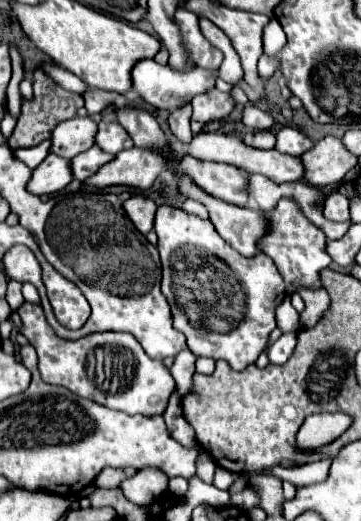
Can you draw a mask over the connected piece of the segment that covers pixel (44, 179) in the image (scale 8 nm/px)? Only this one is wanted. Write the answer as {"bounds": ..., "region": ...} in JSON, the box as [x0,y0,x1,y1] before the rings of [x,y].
{"bounds":[27,156,73,196],"region":[[[47,156],[31,174],[27,182],[27,190],[35,196],[61,192],[73,176],[69,176],[69,160],[61,160],[59,156]]]}

